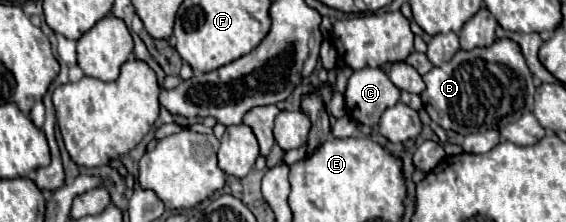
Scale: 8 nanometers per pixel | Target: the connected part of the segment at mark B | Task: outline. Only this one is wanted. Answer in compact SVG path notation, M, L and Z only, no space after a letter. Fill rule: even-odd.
M496 40L490 48L458 50L454 58L424 74L426 90L420 94L432 122L462 136L472 132L500 130L532 112L534 82L524 56L512 40Z

